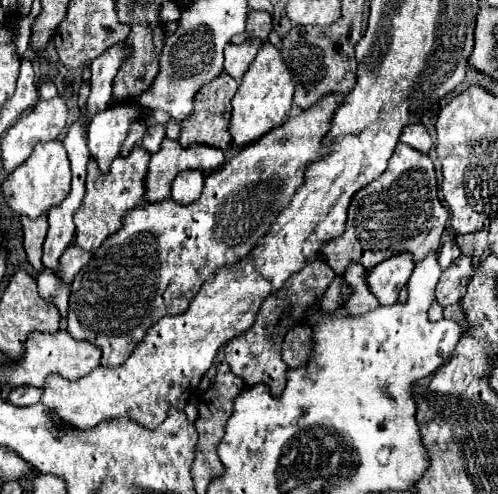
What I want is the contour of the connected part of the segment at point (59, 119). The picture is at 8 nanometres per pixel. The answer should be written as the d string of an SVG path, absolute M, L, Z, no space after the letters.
M61 96L53 98L53 100L39 100L39 104L27 114L23 114L5 134L5 138L1 140L1 146L3 146L3 154L1 154L1 162L3 162L3 170L5 174L11 174L19 164L23 164L29 154L33 152L33 146L39 144L39 142L49 142L49 140L55 140L63 128L67 124L67 106L63 102Z

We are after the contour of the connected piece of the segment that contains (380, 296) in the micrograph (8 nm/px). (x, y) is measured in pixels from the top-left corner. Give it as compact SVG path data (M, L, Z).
M393 256L391 260L385 260L367 276L367 286L371 288L371 294L379 300L381 306L391 306L397 302L399 290L409 282L409 276L413 272L413 260L411 256Z

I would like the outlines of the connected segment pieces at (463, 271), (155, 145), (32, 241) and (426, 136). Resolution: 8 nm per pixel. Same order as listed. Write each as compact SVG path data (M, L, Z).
M461 254L461 256L455 260L455 264L451 264L451 266L441 274L439 284L437 284L437 290L435 290L435 300L437 300L441 306L449 306L449 304L457 302L457 300L463 296L469 280L473 278L471 268L473 268L471 256Z
M157 124L157 126L149 126L145 136L143 136L143 146L149 150L149 152L157 152L159 150L159 144L161 140L165 138L165 124Z
M47 214L31 220L31 218L21 218L23 232L25 232L25 252L35 270L43 270L41 264L41 254L43 254L43 240L47 234Z
M409 124L407 128L403 128L399 140L403 144L419 150L421 154L427 154L433 146L433 138L431 138L431 134L427 132L427 128L423 124Z

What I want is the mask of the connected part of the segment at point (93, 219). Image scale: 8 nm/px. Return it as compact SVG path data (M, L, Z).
M135 144L131 154L127 158L117 156L111 162L109 172L101 172L97 162L91 158L87 164L87 182L85 182L85 198L79 210L75 212L75 242L85 252L95 252L103 240L119 230L119 220L123 218L123 212L129 212L131 208L141 206L143 200L143 176L147 174L149 164L149 152Z

